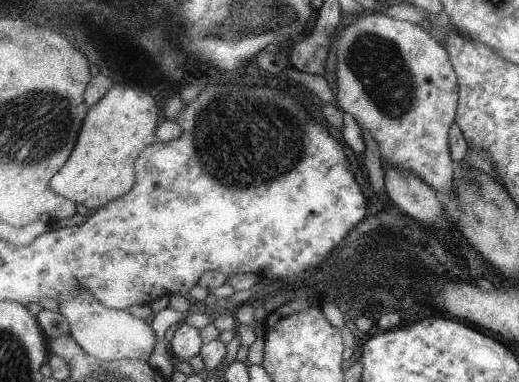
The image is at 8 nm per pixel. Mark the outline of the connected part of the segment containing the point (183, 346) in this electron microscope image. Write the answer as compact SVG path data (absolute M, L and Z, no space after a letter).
M186 321L177 328L171 340L170 352L174 358L180 360L193 360L199 352L203 351L206 341L203 337L203 330L197 326L191 326Z

